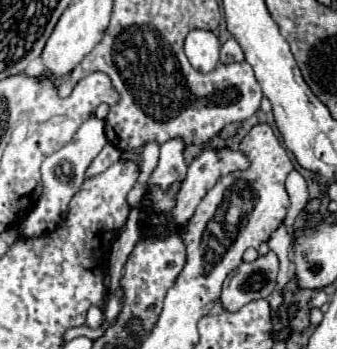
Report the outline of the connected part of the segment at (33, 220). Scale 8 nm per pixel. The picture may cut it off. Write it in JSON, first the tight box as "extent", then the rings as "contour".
{"extent":[20,116,108,238],"contour":[[[92,116],[78,128],[74,138],[64,148],[60,148],[58,152],[54,152],[52,156],[48,156],[44,160],[44,164],[42,164],[44,192],[42,192],[38,204],[34,206],[34,210],[26,216],[26,220],[20,226],[20,234],[24,238],[42,236],[44,232],[50,232],[50,230],[56,228],[58,216],[64,216],[64,206],[70,204],[70,200],[76,196],[76,192],[84,184],[86,168],[98,156],[98,152],[104,148],[106,142],[108,140],[106,140],[106,134],[104,134],[104,120],[98,120],[96,116]]]}

